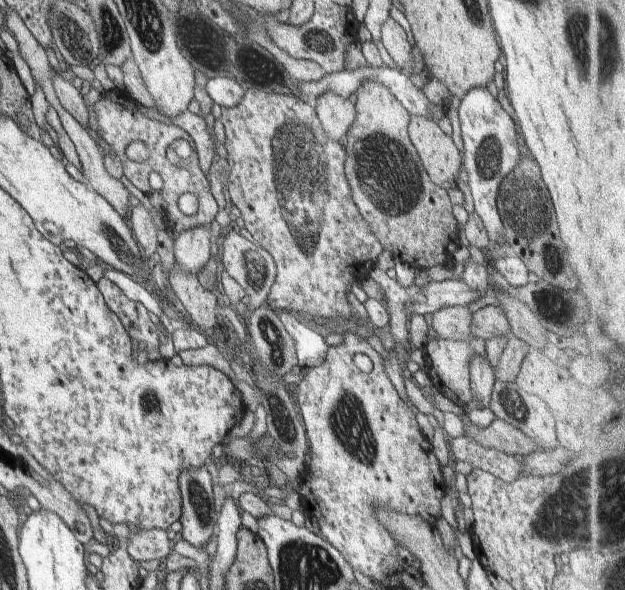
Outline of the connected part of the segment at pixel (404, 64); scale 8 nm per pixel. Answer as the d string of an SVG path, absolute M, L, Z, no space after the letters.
M389 17L382 24L382 44L386 47L390 57L398 65L400 71L405 74L412 74L412 55L411 45L409 44L405 31L395 22L393 18Z

